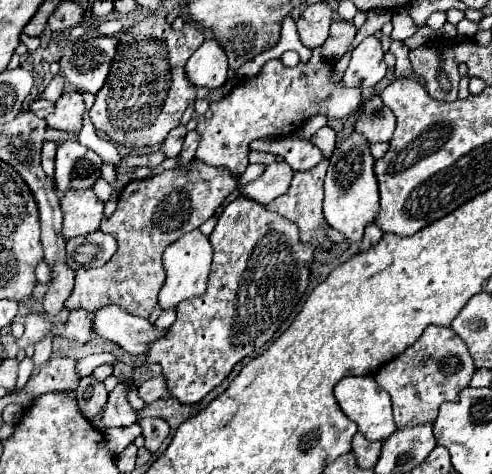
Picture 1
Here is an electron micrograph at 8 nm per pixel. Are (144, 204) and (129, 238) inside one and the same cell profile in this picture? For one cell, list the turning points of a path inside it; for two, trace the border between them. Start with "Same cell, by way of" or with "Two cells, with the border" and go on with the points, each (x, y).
Same cell, by way of (148, 228)

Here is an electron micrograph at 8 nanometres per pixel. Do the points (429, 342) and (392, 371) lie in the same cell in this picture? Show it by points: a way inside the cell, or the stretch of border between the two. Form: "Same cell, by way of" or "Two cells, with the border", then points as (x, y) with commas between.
Same cell, by way of (427, 352), (399, 368)

